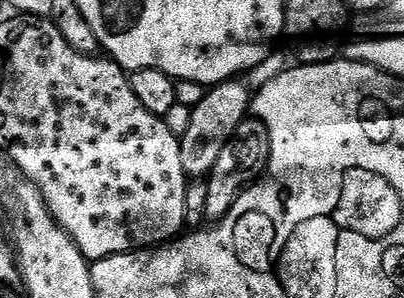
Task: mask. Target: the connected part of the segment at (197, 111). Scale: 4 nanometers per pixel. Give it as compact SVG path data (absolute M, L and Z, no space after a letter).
M234 78L225 80L221 84L214 84L206 91L203 102L195 106L188 113L189 125L185 133L180 133L181 149L179 155L183 162L186 177L205 178L210 170L219 162L219 154L223 154L223 146L231 142L238 135L237 127L251 112L251 91L245 82Z

